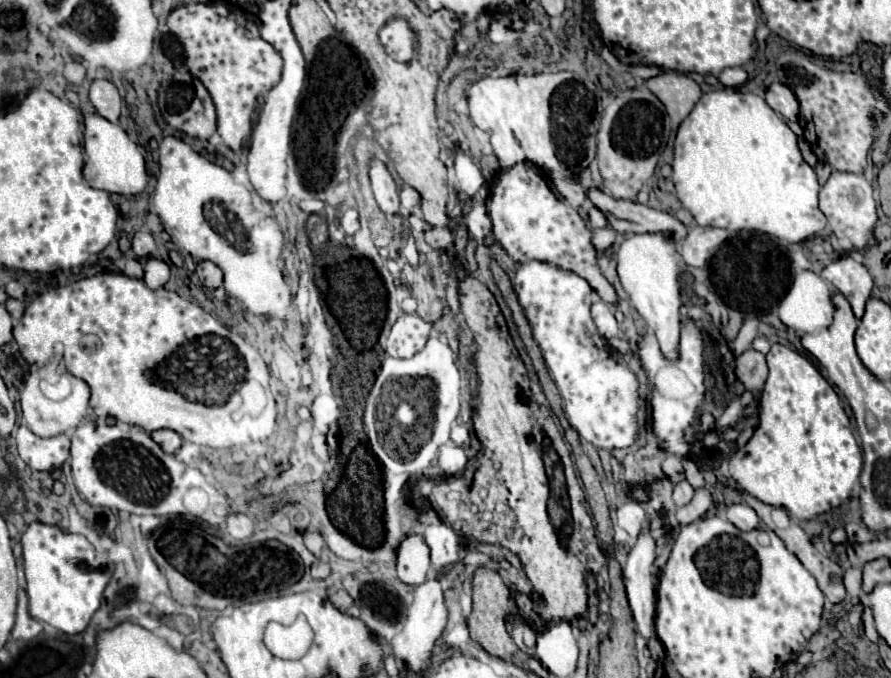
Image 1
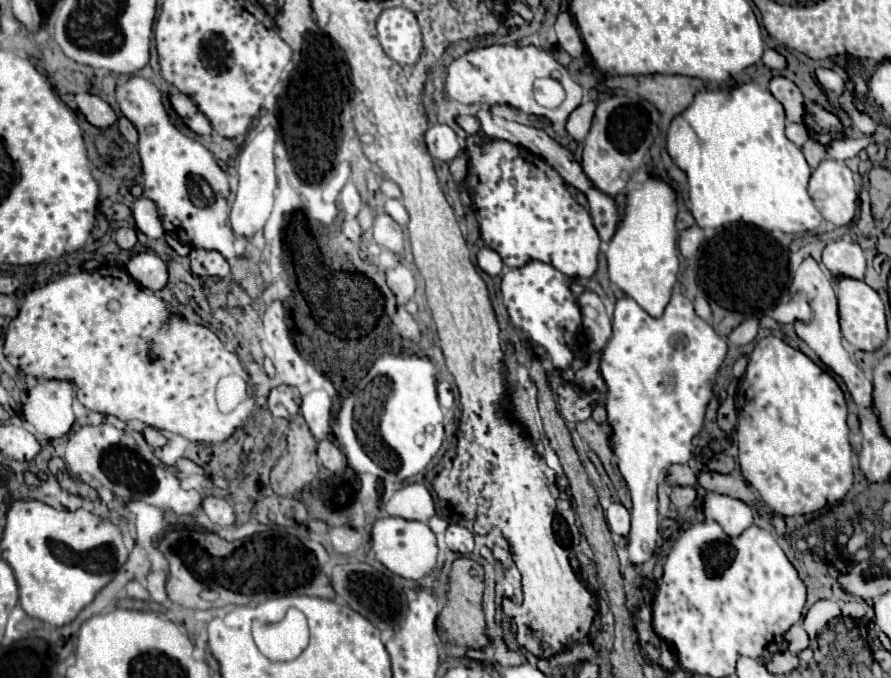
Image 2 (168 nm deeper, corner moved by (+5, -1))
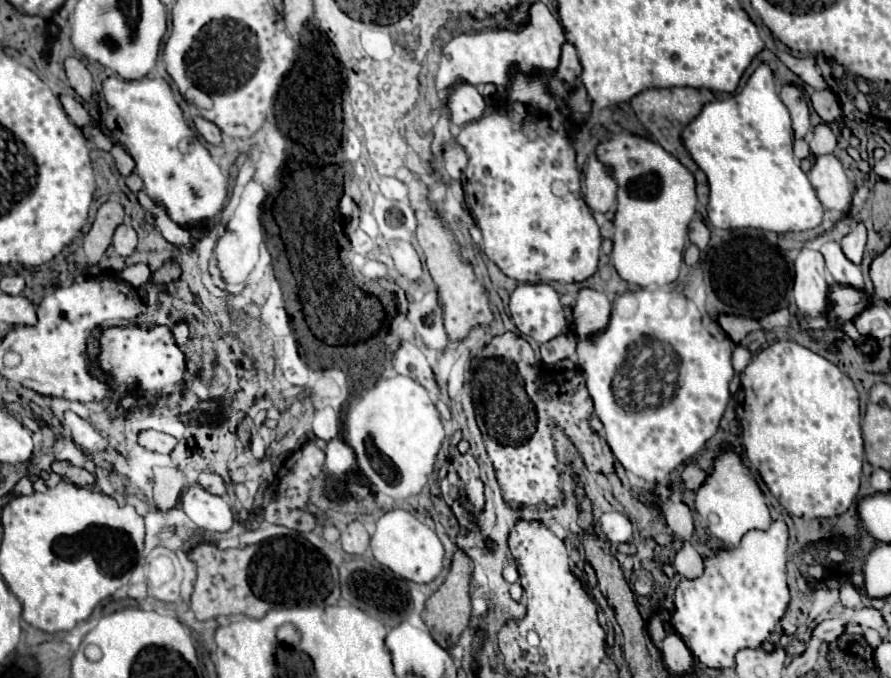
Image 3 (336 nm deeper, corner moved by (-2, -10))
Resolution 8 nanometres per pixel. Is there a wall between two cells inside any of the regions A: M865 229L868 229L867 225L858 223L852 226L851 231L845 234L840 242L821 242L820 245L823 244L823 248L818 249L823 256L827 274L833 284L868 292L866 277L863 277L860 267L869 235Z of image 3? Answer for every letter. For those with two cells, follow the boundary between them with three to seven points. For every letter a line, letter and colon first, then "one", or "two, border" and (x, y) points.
A: two, border (839, 242), (842, 253), (849, 260), (859, 265)

